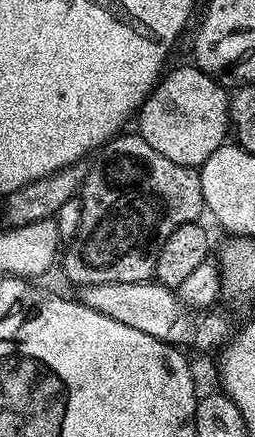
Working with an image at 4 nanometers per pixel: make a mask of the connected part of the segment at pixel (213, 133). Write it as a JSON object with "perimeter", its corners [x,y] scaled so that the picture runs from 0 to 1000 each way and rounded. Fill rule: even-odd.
{"perimeter":[[[761,146],[667,160],[541,256],[549,314],[604,339],[604,348],[635,348],[651,366],[682,366],[682,375],[796,380],[859,334],[882,332],[890,316],[878,314],[902,307],[902,215],[847,185],[835,172],[780,160]]]}

